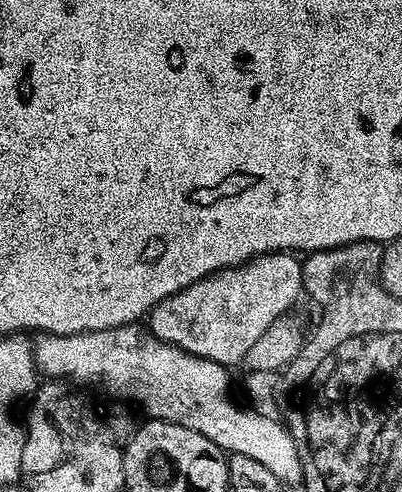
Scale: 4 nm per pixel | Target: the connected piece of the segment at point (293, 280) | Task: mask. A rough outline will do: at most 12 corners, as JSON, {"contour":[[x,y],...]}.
{"contour":[[266,252],[149,313],[166,344],[224,366],[304,291],[300,257]]}

